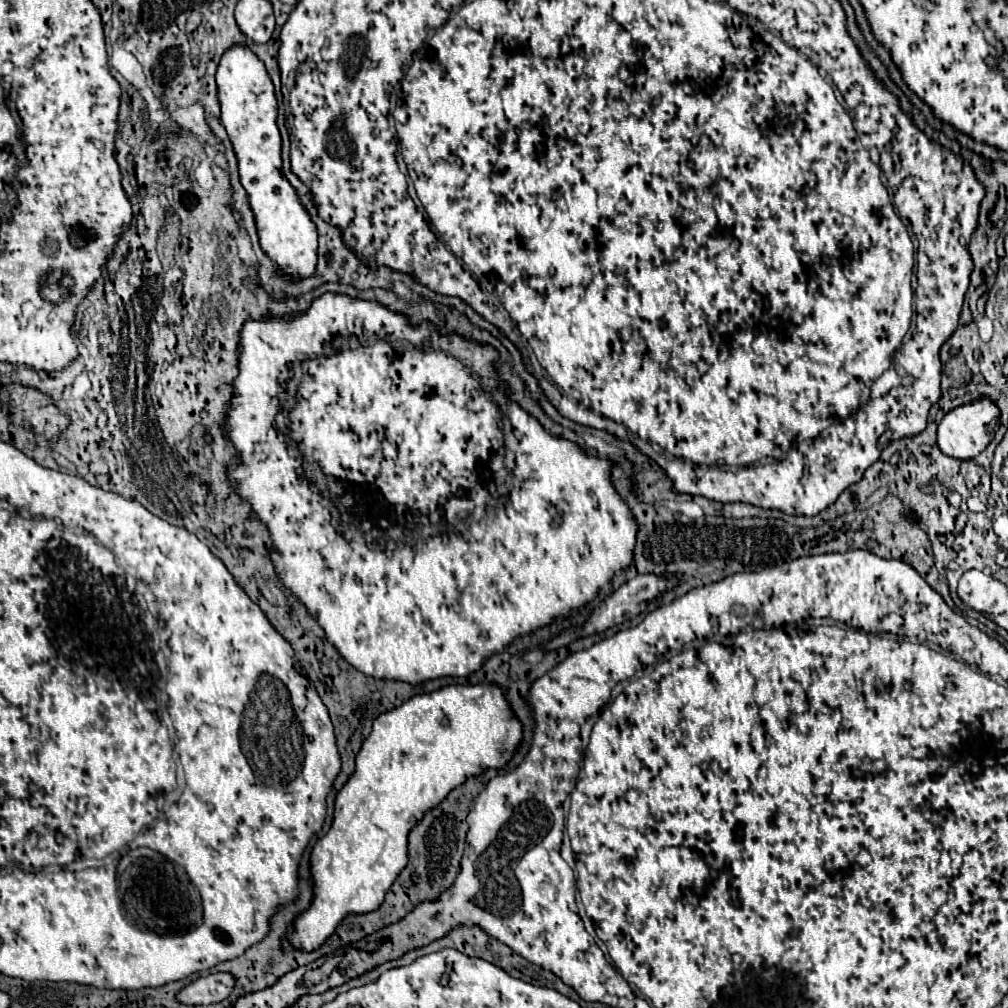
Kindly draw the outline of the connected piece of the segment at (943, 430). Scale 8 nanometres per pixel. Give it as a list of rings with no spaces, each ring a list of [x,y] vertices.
[[[980,396],[968,404],[962,404],[962,406],[950,410],[942,418],[942,422],[938,424],[938,446],[944,454],[948,454],[952,458],[972,460],[992,442],[998,426],[1000,426],[1000,408],[996,408],[994,400]]]

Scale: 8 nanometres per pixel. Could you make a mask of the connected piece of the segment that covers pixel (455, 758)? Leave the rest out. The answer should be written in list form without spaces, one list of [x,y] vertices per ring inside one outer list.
[[[450,684],[430,694],[416,694],[402,706],[380,714],[358,752],[356,772],[336,796],[334,822],[328,834],[314,844],[310,858],[314,876],[312,906],[296,918],[294,930],[284,938],[298,948],[316,950],[346,914],[376,910],[408,862],[410,828],[414,828],[426,812],[436,808],[452,788],[458,788],[470,776],[478,776],[488,768],[504,768],[520,742],[522,722],[512,708],[508,708],[504,688],[498,684]]]

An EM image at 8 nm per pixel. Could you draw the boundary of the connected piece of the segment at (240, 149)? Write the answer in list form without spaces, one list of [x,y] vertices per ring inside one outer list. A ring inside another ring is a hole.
[[[234,44],[220,60],[216,82],[222,104],[222,122],[238,156],[240,182],[250,196],[260,244],[282,272],[292,274],[294,278],[310,276],[316,270],[318,230],[308,210],[302,206],[296,190],[280,170],[282,138],[276,126],[278,102],[264,62],[246,44]]]

